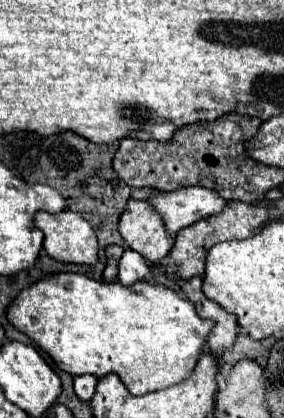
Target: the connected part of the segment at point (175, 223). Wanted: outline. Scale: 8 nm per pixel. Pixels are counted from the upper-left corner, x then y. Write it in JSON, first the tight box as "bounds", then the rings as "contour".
{"bounds":[146,187,226,237],"contour":[[[184,187],[172,193],[152,189],[146,201],[162,217],[164,227],[170,237],[174,237],[180,229],[200,219],[220,213],[226,205],[226,201],[220,199],[220,195],[204,187]]]}

